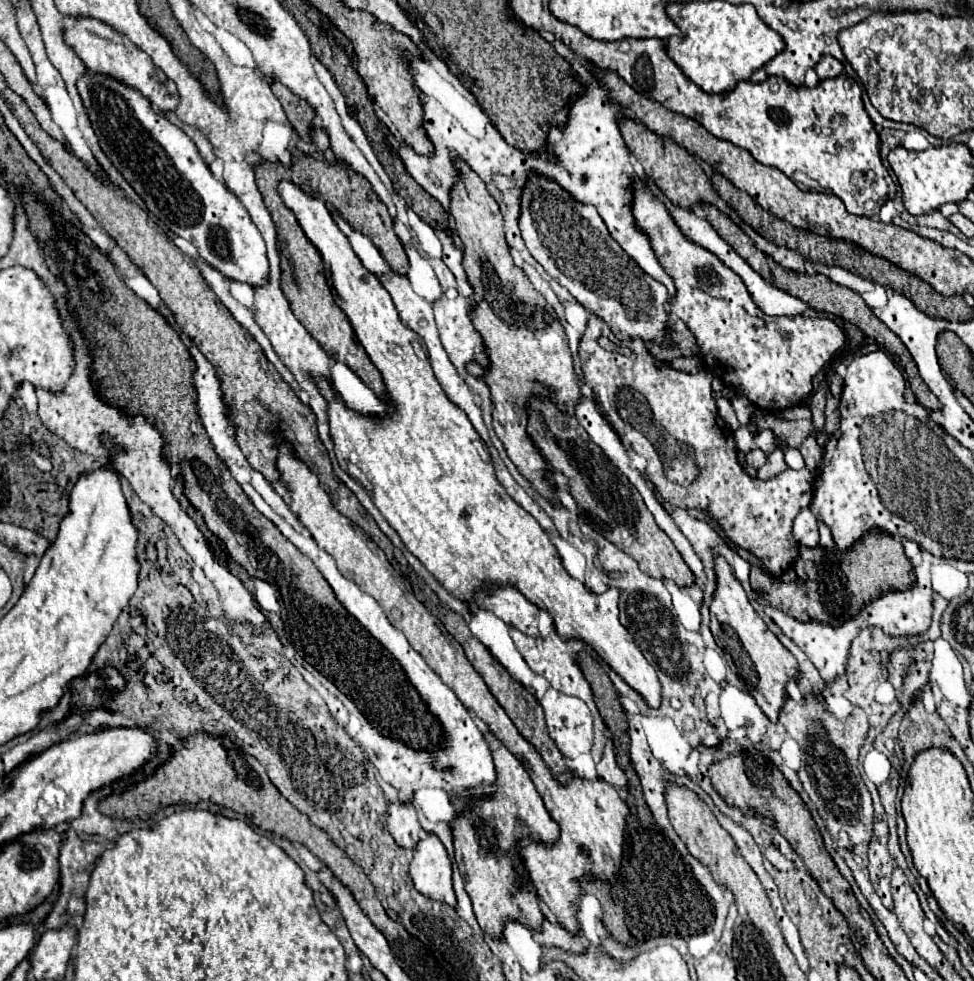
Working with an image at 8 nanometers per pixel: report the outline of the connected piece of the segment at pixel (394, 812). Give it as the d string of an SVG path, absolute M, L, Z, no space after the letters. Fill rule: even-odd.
M392 804L388 806L388 830L400 848L414 850L420 840L420 822L416 808L412 804Z

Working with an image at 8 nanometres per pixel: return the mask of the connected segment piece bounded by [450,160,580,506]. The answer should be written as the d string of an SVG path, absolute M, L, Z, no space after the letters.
M458 160L456 166L460 170L460 182L452 190L450 214L464 244L464 270L476 296L472 322L482 334L490 356L488 372L480 364L470 364L468 370L474 376L484 376L492 390L494 430L502 440L510 460L532 484L532 488L556 506L558 500L554 498L554 486L548 480L550 466L526 432L526 408L534 394L550 396L560 410L572 410L580 400L580 388L572 368L568 340L564 328L560 330L560 320L554 308L534 290L522 268L514 264L504 238L504 220L500 208L486 190L486 184L466 166L466 162Z

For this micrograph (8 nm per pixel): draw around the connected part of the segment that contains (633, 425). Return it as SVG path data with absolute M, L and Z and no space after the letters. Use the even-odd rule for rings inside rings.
M592 316L592 320L588 322L588 328L586 328L586 332L584 332L582 340L580 340L580 360L582 360L584 380L586 380L586 384L592 388L592 392L596 394L596 404L598 404L598 408L606 414L608 422L610 422L612 428L622 436L622 440L628 442L630 448L632 448L636 454L640 454L640 456L646 458L648 466L646 466L644 472L646 472L646 476L652 480L652 484L656 486L656 492L658 492L666 502L676 504L678 508L698 508L698 510L706 510L706 512L710 512L710 514L716 518L716 522L722 526L722 530L724 530L724 534L726 534L726 538L728 538L730 544L734 544L734 546L738 546L738 548L744 548L744 550L752 552L756 558L760 558L762 564L764 564L764 568L766 568L772 576L782 576L782 574L796 562L796 558L798 558L798 542L796 542L794 536L792 536L792 522L794 522L796 514L798 514L802 508L806 508L806 506L810 504L810 498L812 498L812 480L814 480L814 476L810 474L810 470L804 468L804 470L800 470L800 472L794 472L794 470L788 468L786 472L782 472L780 476L776 476L776 478L772 478L772 480L750 478L750 476L740 468L740 464L738 464L738 460L736 460L736 442L734 442L734 436L732 436L730 428L728 428L728 426L724 424L724 420L718 416L716 402L714 402L712 392L710 392L710 382L712 382L710 372L708 372L708 370L700 370L696 376L694 376L694 374L678 372L678 370L674 370L670 364L658 362L658 360L646 350L646 346L644 346L642 340L634 340L634 342L618 342L618 340L614 338L614 334L610 332L610 328L606 326L606 322L604 322L602 318L598 318L598 316ZM598 336L606 336L606 338L610 338L612 342L616 342L616 344L628 348L630 354L626 356L626 354L606 352L606 350L598 344Z

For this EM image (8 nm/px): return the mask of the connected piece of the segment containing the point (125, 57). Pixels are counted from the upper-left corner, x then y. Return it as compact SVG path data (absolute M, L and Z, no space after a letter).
M78 18L76 26L64 32L64 40L76 50L88 70L116 78L118 82L138 90L140 94L144 94L144 98L148 98L152 108L160 112L176 112L176 106L180 102L176 84L162 70L156 70L156 66L152 66L152 58L148 58L148 54L144 54L144 50L140 50L126 36L116 34L110 26L94 18Z

